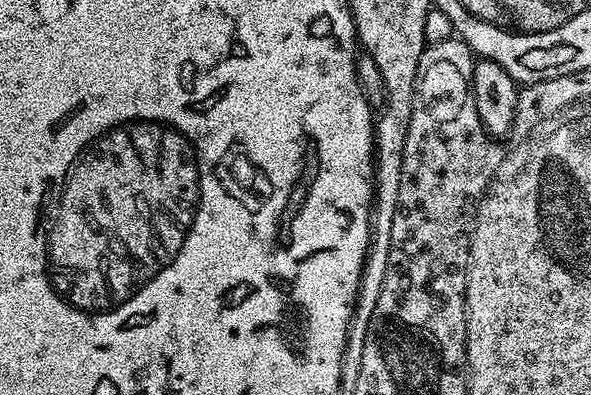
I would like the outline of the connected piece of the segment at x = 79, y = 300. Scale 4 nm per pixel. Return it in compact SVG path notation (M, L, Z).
M123 119L123 123L103 127L75 151L63 179L51 191L43 191L39 227L43 227L43 279L47 279L51 295L87 319L123 311L131 299L139 299L151 287L157 273L175 267L175 259L183 255L183 247L199 223L199 207L203 207L203 163L199 163L195 139L183 127L167 123L167 119Z

